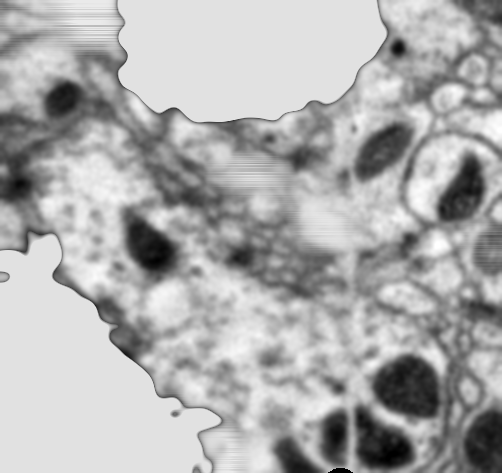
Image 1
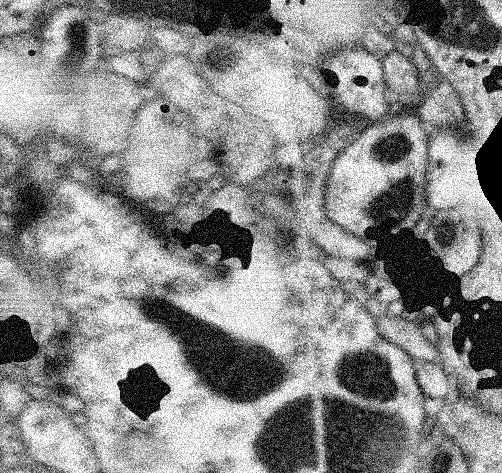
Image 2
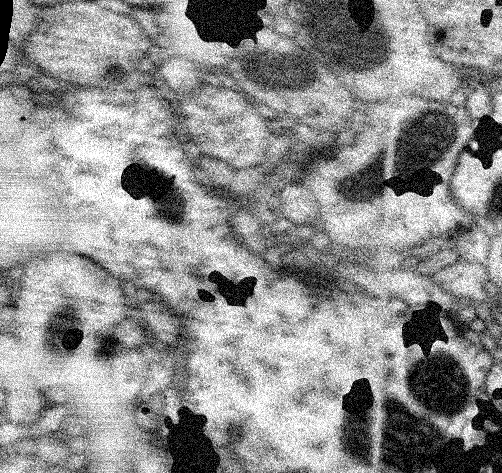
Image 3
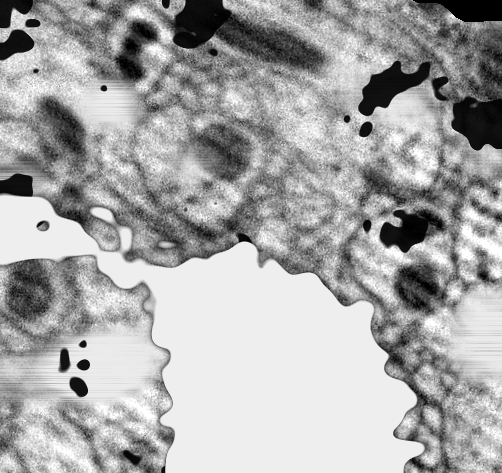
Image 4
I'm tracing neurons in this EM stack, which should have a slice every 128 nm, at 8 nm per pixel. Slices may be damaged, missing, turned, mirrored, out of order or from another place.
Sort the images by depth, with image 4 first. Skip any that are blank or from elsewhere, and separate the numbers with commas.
4, 2, 1, 3

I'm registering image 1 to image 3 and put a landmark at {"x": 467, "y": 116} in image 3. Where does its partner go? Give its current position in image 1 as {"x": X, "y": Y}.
{"x": 427, "y": 119}

